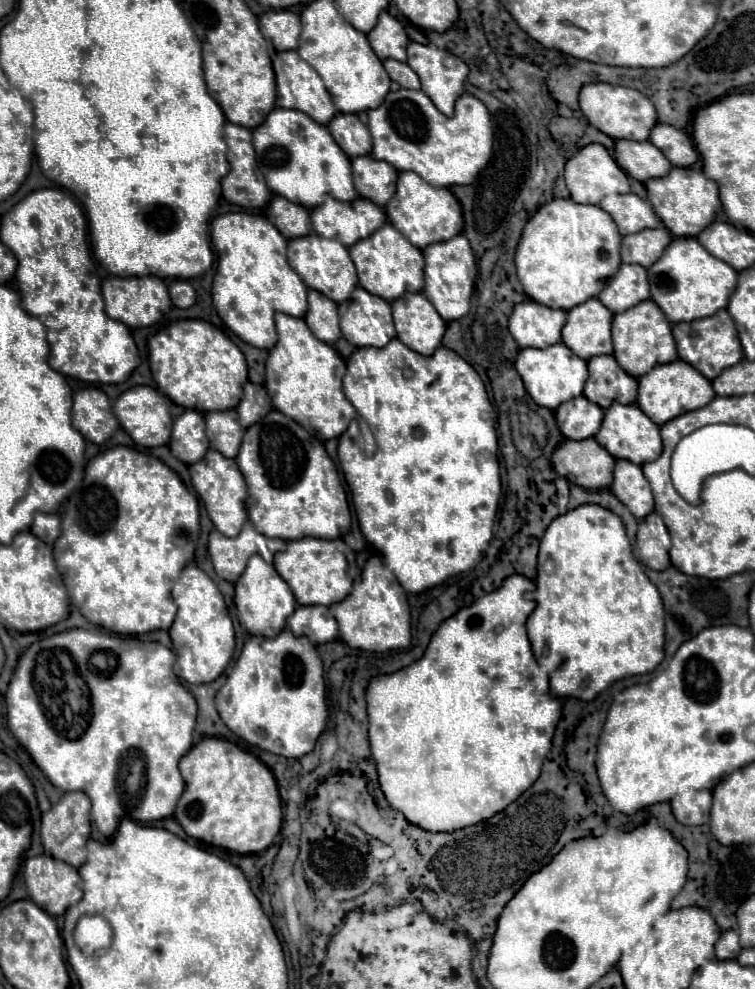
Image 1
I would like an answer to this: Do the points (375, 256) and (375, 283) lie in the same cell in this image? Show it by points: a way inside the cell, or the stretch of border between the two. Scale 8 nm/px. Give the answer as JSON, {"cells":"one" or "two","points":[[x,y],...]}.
{"cells":"one","points":[[385,282]]}

